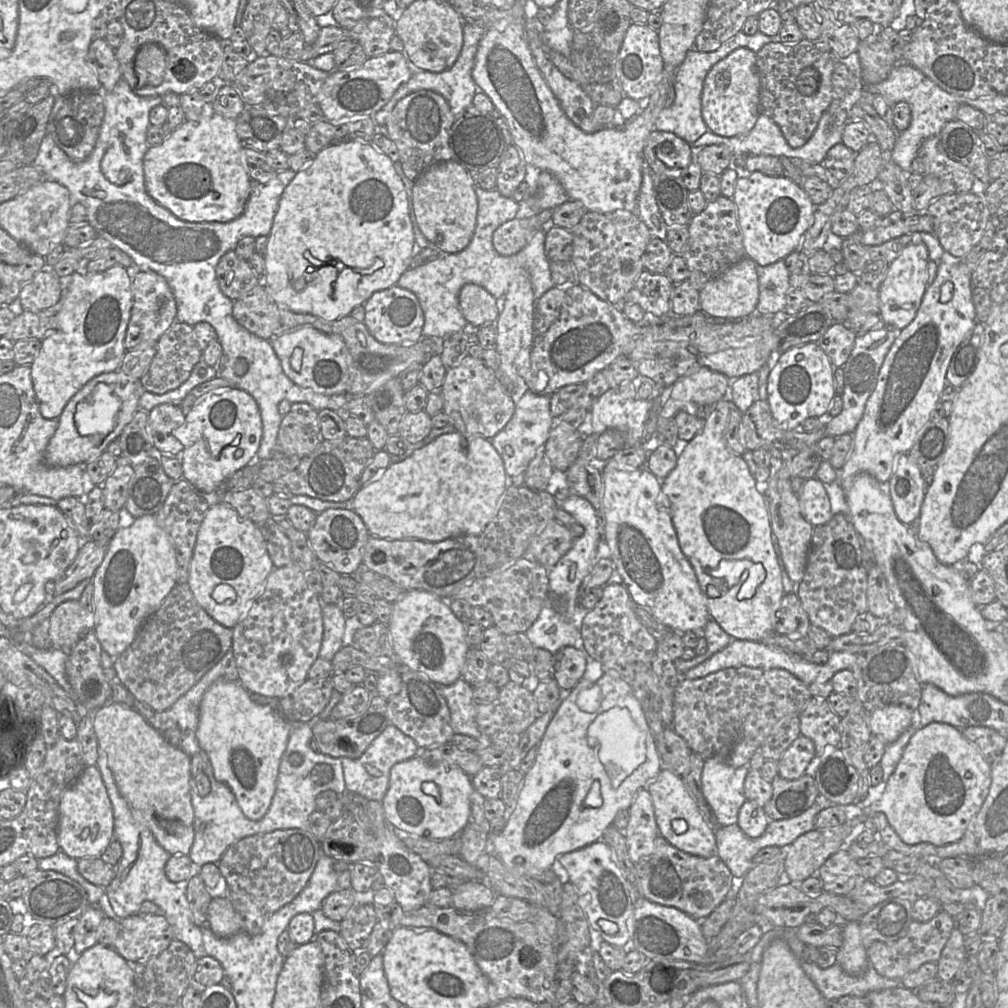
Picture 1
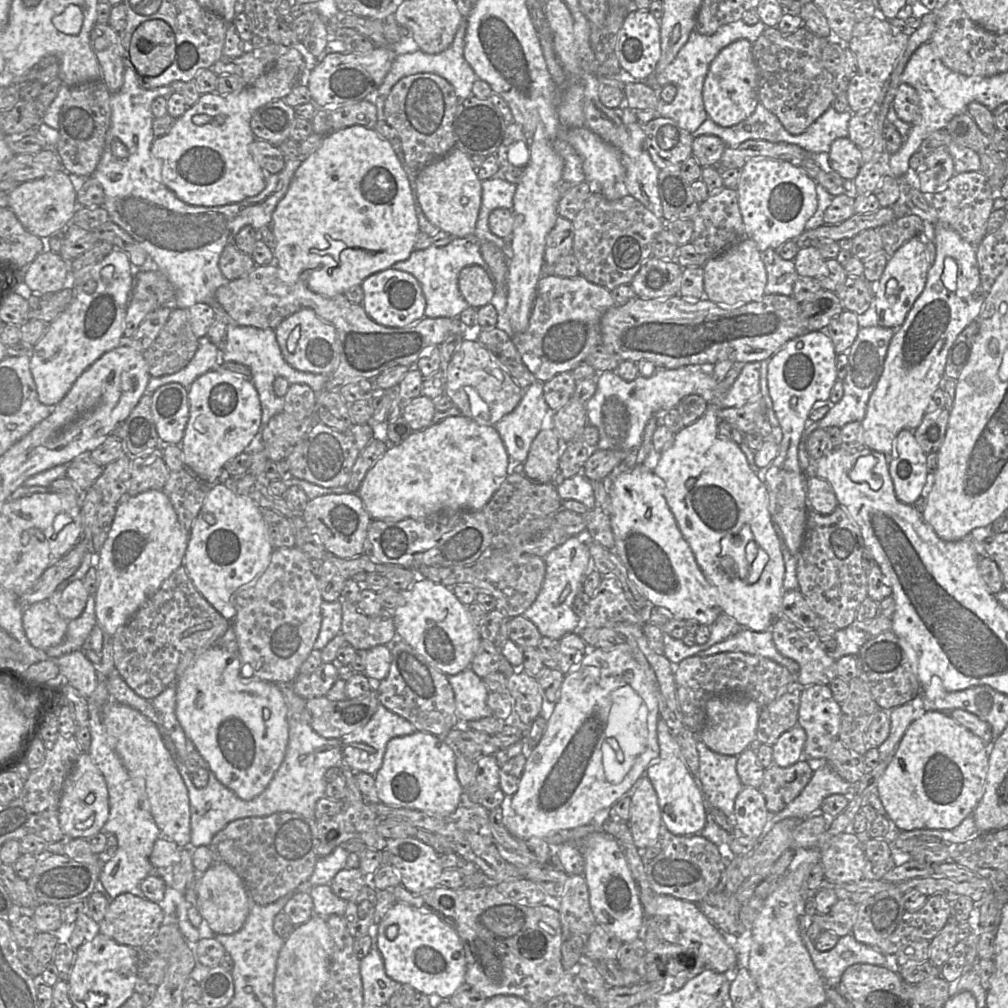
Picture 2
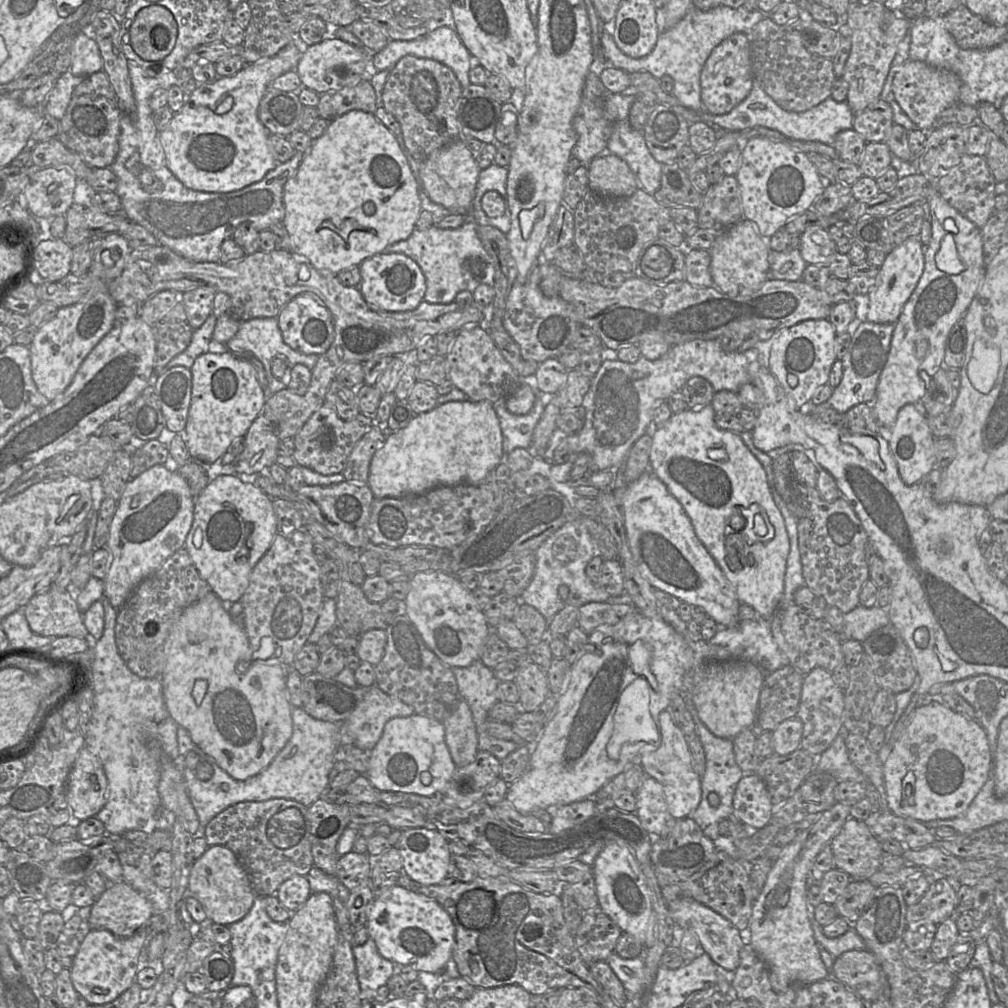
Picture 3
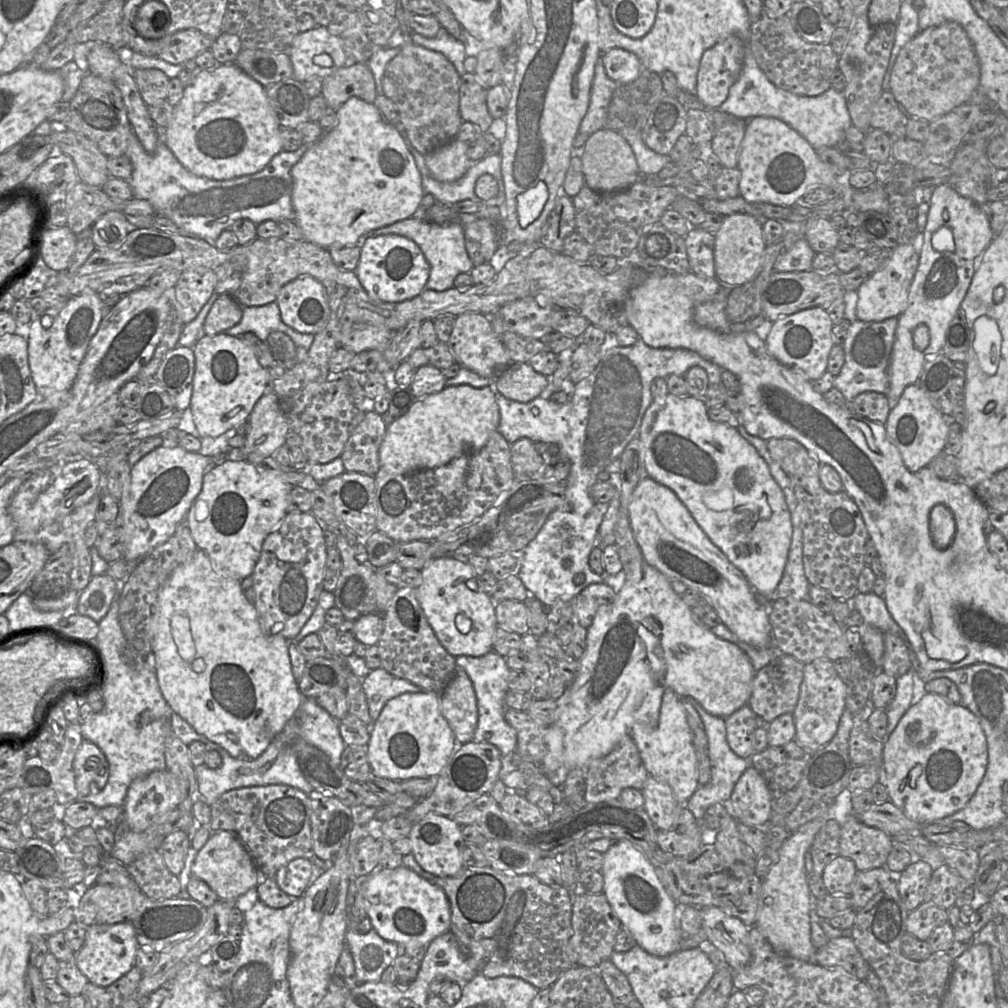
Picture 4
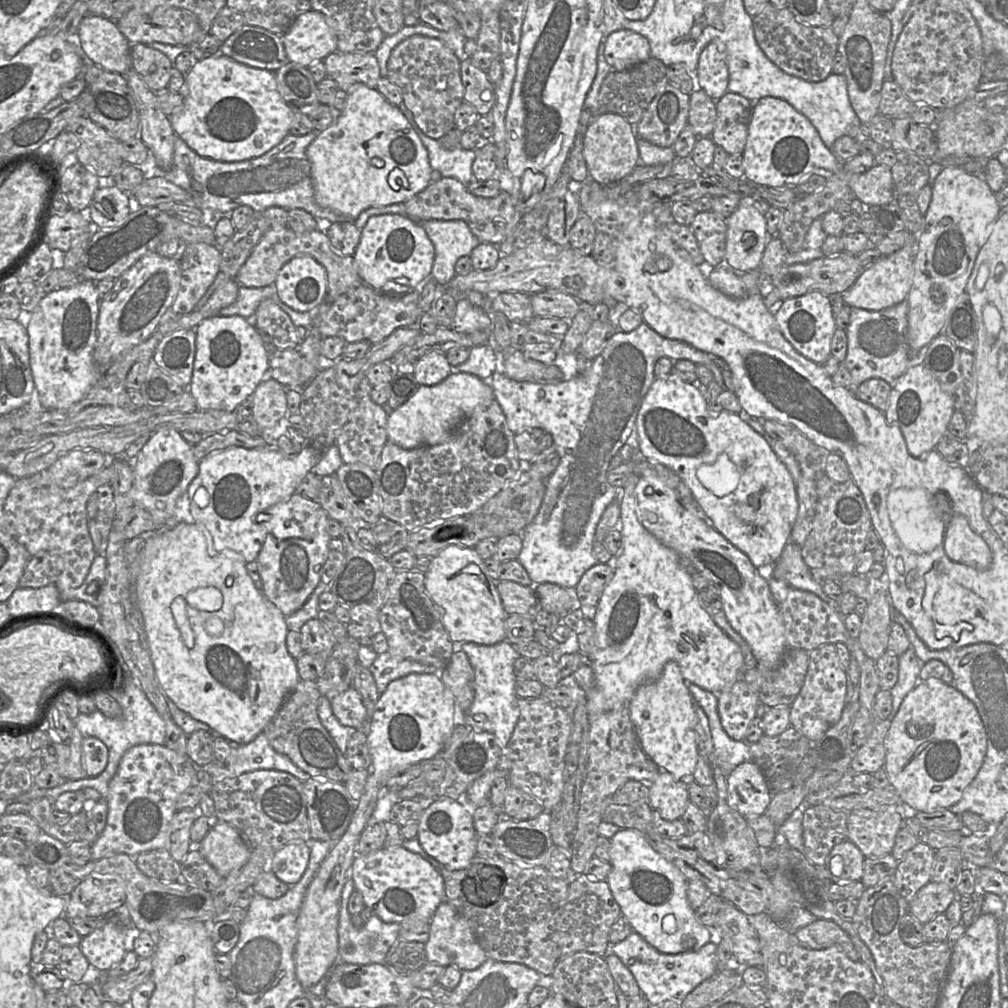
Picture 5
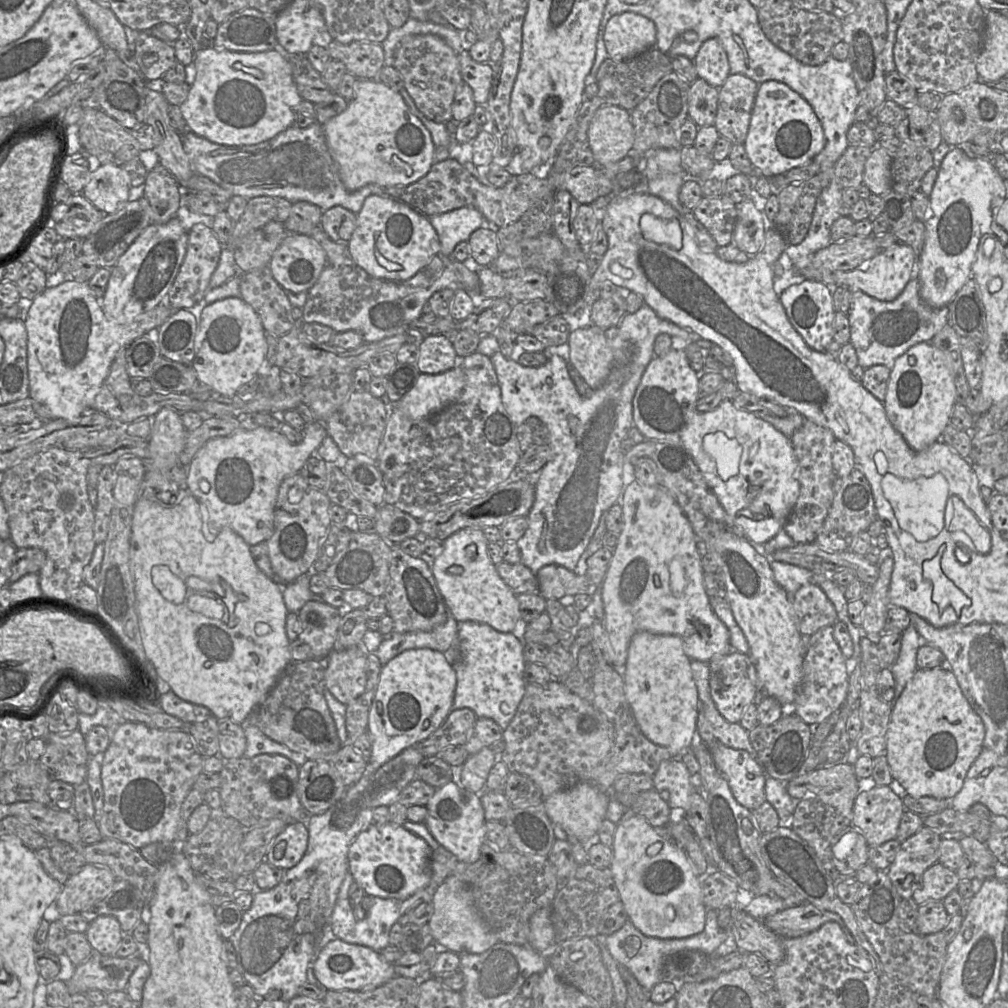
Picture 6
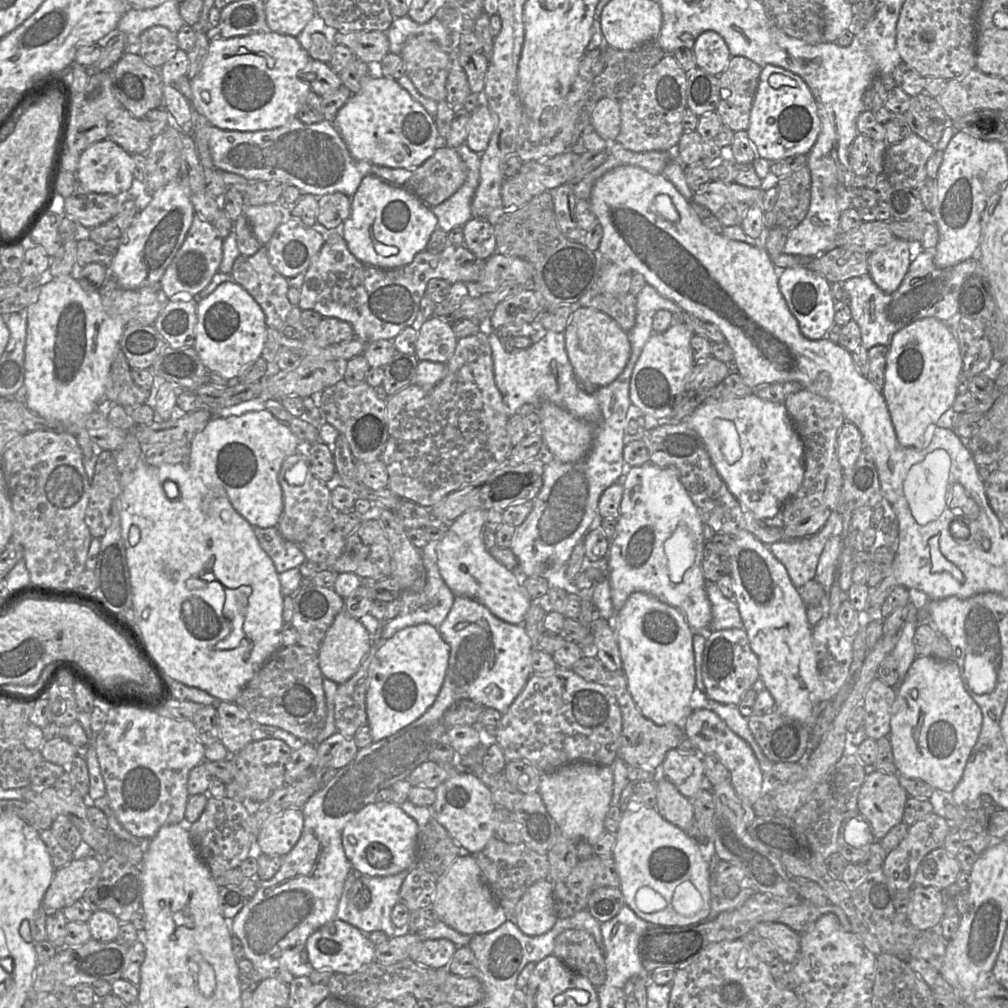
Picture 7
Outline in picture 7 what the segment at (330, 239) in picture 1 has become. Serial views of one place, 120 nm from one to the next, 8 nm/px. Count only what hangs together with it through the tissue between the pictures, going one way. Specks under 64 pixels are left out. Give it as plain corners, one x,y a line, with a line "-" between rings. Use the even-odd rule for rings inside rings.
366,76
358,92
338,111
332,123
358,161
390,168
414,169
430,158
437,148
437,126
425,108
398,81

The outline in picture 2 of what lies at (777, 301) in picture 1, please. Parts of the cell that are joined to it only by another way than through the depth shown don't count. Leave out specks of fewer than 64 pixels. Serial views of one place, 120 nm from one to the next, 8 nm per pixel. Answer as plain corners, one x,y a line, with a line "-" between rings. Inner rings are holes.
771,248
762,252
761,258
767,272
765,295
792,296
794,285
800,277
795,270
794,261
782,259
776,250

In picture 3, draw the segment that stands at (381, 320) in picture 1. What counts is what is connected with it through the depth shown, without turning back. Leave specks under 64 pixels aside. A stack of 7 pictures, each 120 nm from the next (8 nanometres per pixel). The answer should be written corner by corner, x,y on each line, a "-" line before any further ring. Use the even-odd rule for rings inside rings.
381,252
364,259
360,265
359,291
374,310
405,312
414,310
424,300
426,279
419,265
401,253

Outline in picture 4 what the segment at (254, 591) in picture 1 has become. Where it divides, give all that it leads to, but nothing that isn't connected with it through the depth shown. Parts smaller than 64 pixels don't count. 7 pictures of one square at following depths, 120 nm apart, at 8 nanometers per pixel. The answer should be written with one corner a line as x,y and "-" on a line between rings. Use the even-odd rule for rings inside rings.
240,460
225,461
204,474
197,499
207,503
208,515
205,520
198,521
193,503
187,512
185,523
197,549
208,555
220,575
240,582
252,575
266,537
278,528
287,513
288,496
293,486
285,480
285,473
287,472
269,470
248,460

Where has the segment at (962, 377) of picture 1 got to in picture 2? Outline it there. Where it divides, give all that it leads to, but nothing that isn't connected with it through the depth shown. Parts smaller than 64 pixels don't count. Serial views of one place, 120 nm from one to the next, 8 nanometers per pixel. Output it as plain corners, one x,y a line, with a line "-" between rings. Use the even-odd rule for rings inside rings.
974,321
957,336
947,355
945,375
948,378
957,380
962,369
967,365
978,331
979,325

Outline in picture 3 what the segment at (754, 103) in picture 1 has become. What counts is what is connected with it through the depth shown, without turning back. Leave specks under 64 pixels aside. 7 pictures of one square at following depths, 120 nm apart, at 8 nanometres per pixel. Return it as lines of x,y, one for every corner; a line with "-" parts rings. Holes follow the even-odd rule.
734,33
717,45
703,65
700,86
704,110
714,115
729,113
750,93
754,81
750,37

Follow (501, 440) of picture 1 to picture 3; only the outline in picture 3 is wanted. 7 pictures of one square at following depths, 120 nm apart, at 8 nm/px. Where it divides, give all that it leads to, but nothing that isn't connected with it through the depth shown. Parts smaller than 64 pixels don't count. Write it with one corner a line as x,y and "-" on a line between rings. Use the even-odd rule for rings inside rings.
535,379
523,381
531,386
536,395
535,403
527,414
515,415
509,412
504,401
497,401
493,404
502,431
505,455
516,448
530,449
534,429
546,407
540,398
540,390

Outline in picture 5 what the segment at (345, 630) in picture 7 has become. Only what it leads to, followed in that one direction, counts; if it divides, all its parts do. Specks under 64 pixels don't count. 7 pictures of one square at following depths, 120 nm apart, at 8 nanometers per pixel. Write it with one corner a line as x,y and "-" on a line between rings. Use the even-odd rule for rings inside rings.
348,688
332,697
330,703
334,715
341,724
368,733
369,721
365,719
366,708
356,689

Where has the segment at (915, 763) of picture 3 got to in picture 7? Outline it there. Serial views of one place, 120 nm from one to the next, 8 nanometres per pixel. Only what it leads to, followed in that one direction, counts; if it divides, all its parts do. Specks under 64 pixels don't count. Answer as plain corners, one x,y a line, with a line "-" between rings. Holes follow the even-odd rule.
933,656
916,657
896,692
891,714
889,739
897,773
917,778
933,789
952,793
962,779
971,752
977,743
983,723
979,705
967,692
954,660
939,660

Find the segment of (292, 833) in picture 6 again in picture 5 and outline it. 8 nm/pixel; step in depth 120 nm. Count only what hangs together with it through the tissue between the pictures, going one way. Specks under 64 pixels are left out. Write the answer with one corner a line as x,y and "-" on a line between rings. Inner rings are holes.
303,840
292,841
277,850
271,859
270,869
288,886
297,883
305,873
310,858
310,848

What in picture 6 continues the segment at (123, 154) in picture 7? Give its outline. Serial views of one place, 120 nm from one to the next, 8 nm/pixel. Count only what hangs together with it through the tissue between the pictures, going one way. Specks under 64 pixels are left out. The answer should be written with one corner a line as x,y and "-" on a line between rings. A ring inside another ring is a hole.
94,164
82,194
104,214
111,214
129,201
131,187
130,176
123,166

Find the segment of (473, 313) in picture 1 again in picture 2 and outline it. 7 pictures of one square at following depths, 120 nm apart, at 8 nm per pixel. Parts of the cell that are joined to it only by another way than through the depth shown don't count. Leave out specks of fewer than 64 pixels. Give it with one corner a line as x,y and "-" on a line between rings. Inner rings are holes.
468,265
460,271
458,286
468,306
474,309
490,304
495,294
491,276
478,265

